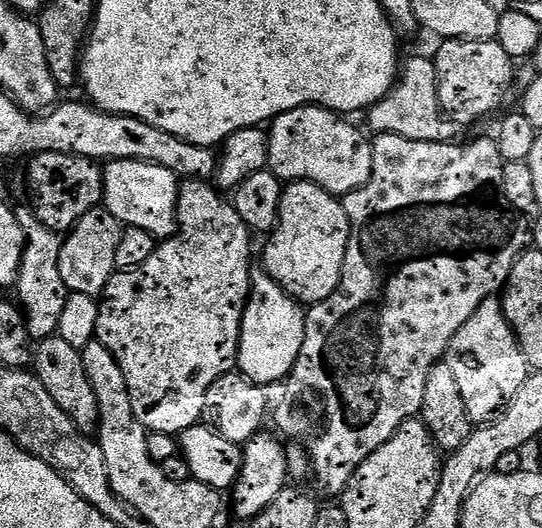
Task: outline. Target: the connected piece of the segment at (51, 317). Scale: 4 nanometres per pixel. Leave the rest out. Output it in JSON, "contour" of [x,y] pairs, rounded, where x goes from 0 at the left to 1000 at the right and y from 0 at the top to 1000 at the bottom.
{"contour":[[[76,420],[65,426],[65,432],[55,428],[48,434],[48,472],[33,521],[30,555],[33,553],[31,566],[48,600],[48,616],[57,638],[76,648],[90,636],[107,634],[111,602],[116,600],[118,580],[131,551],[118,542],[118,527],[111,519],[111,473],[116,449]]]}

